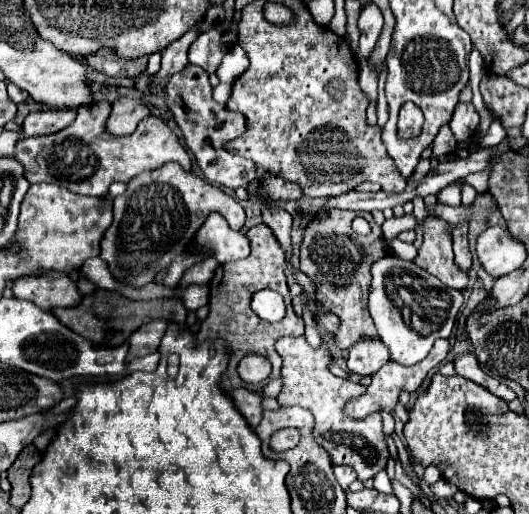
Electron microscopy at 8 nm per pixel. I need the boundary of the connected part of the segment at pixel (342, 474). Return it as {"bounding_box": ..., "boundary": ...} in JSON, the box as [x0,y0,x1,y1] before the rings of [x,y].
{"bounding_box":[335,466,357,490],"boundary":[[[335,466],[335,478],[337,478],[337,482],[341,484],[343,490],[349,490],[349,484],[353,480],[357,480],[355,472],[351,468],[347,468],[347,466]]]}

